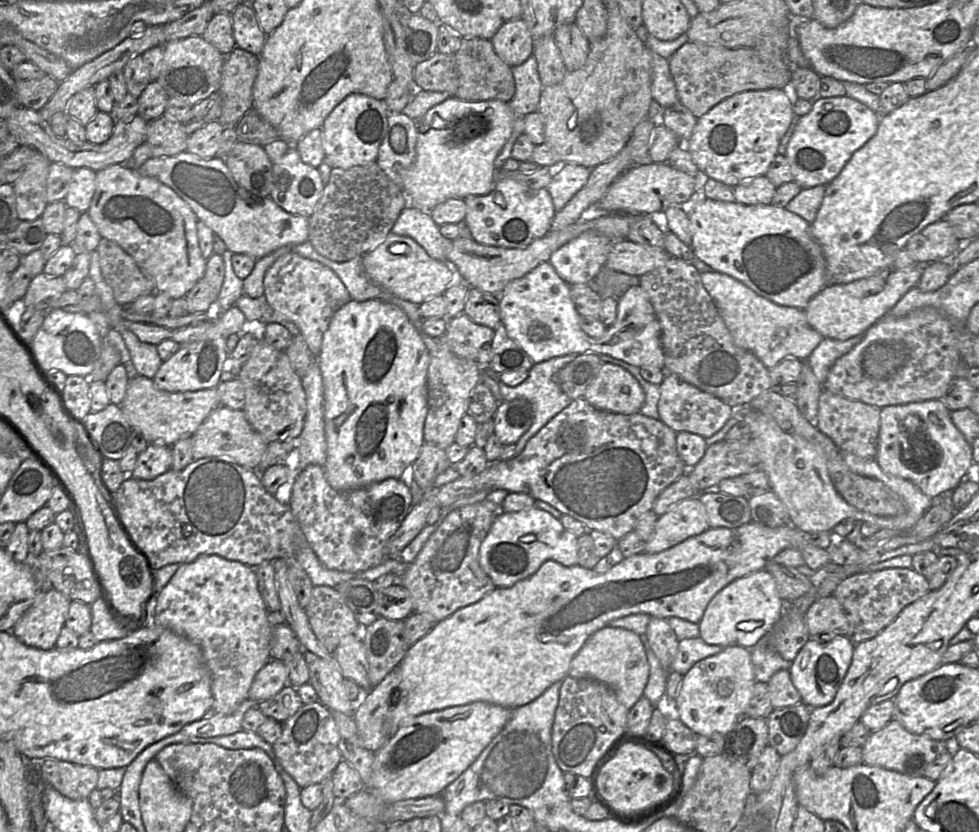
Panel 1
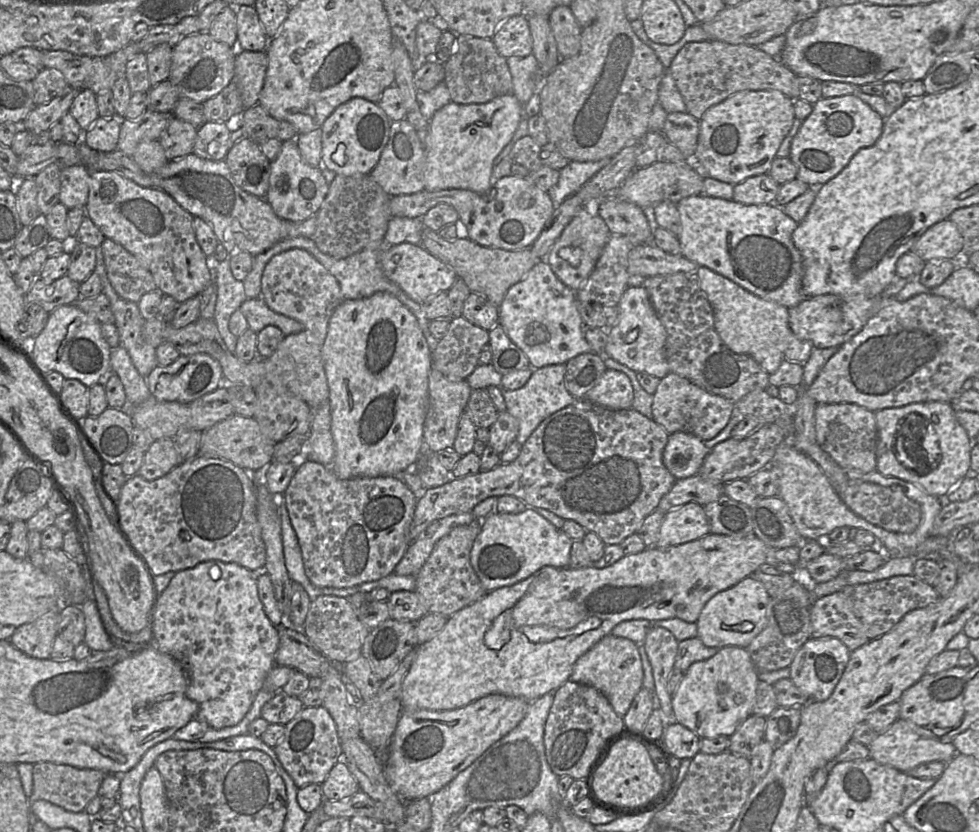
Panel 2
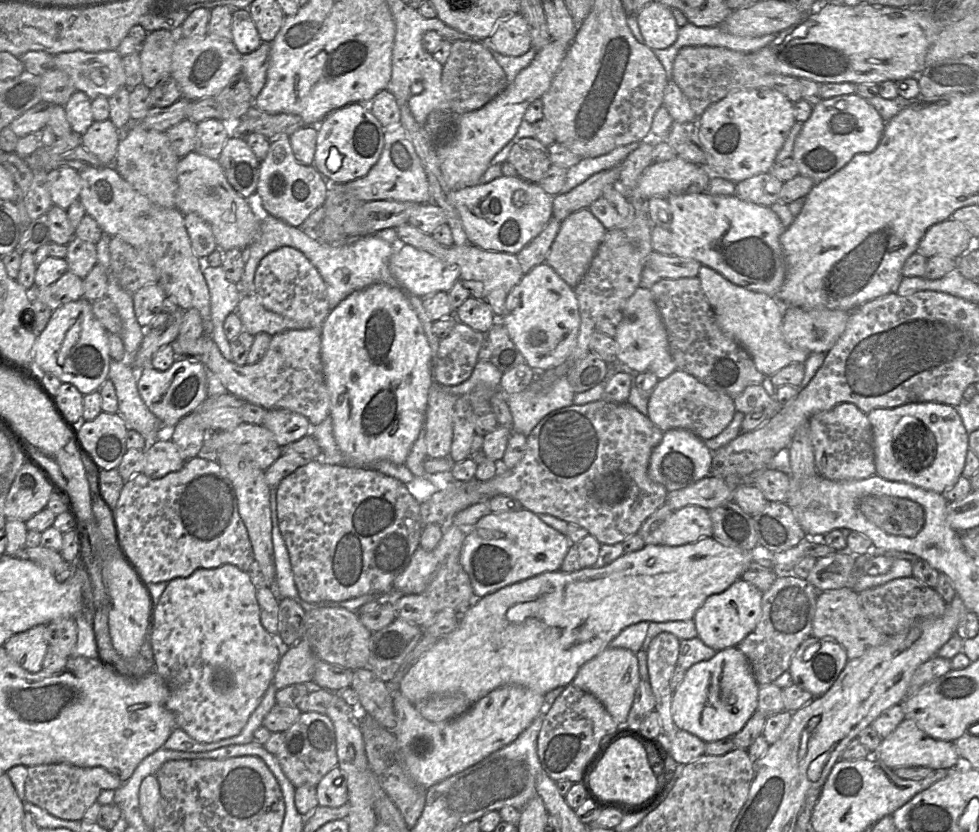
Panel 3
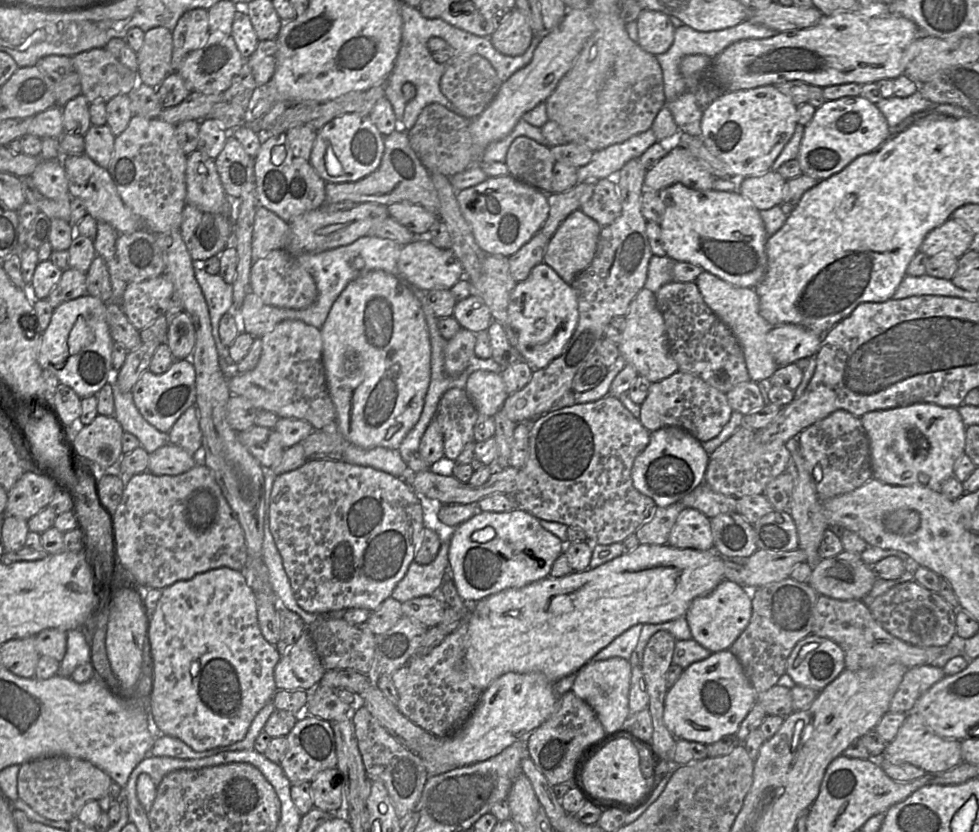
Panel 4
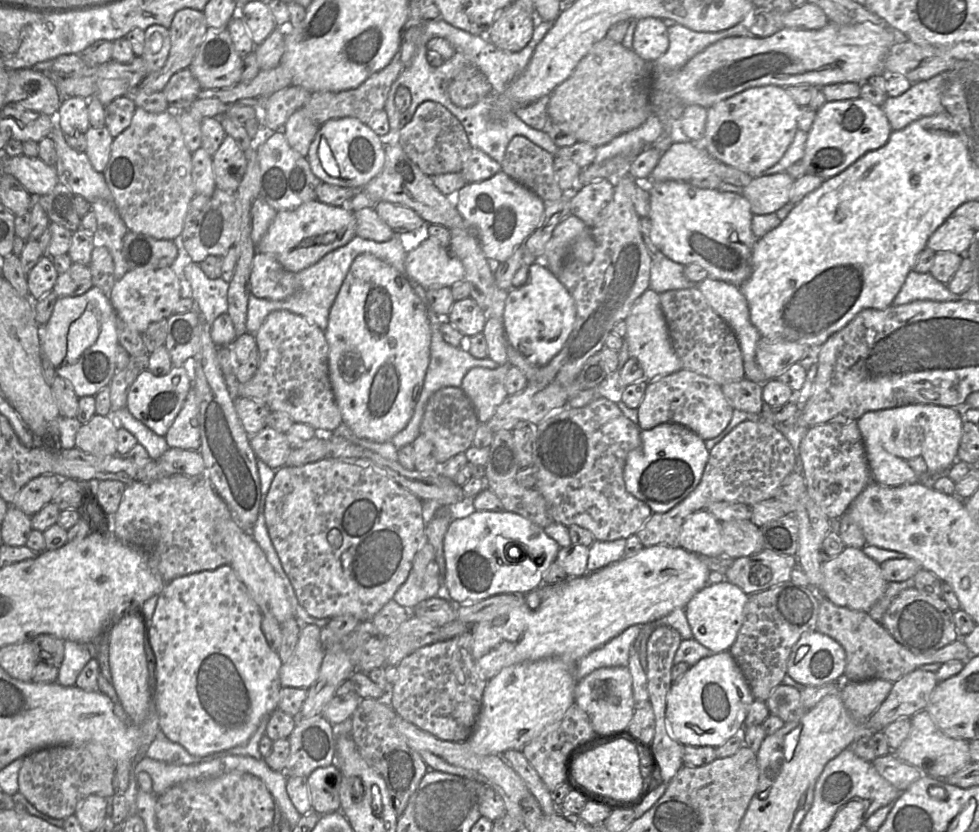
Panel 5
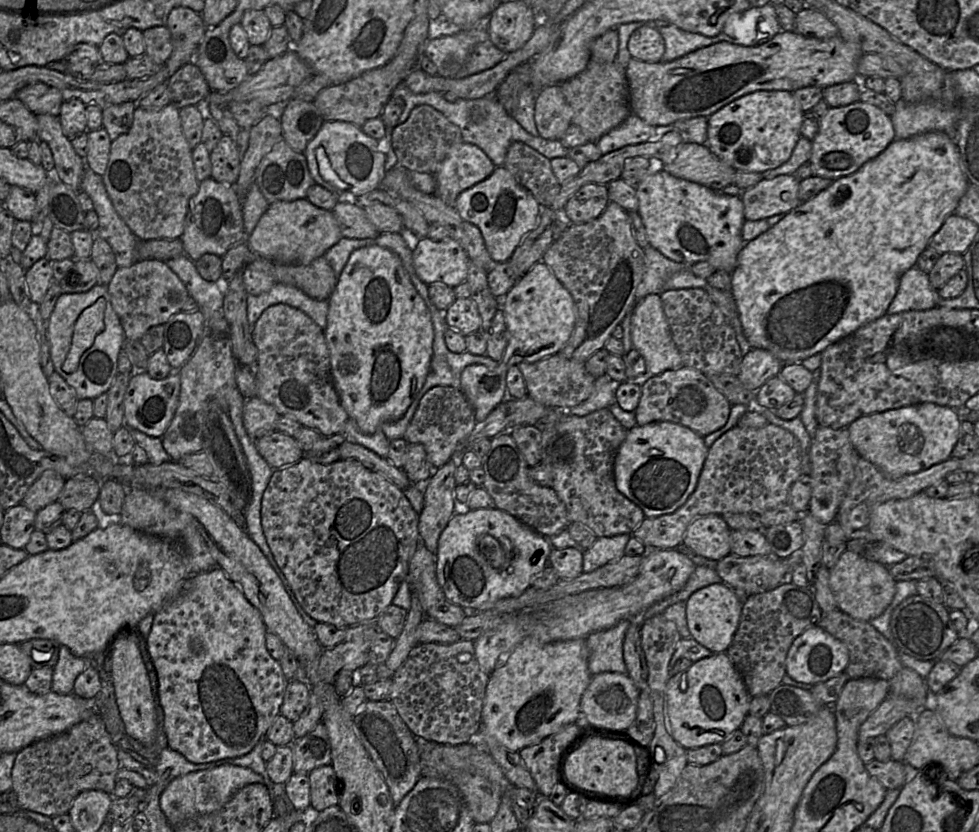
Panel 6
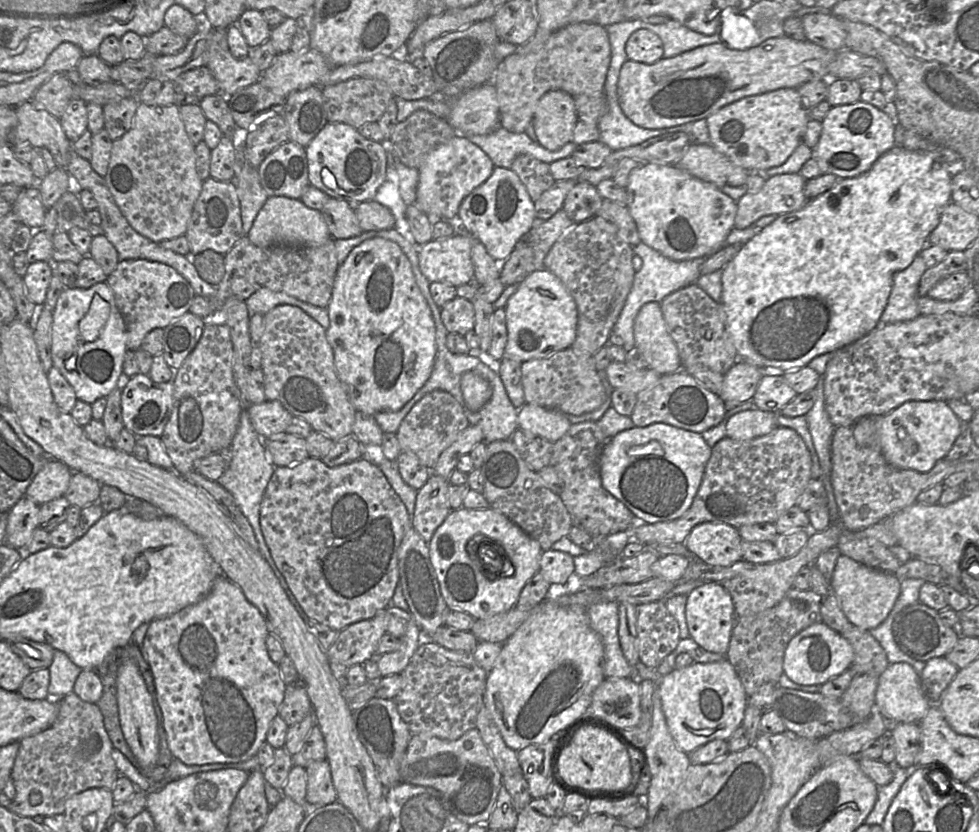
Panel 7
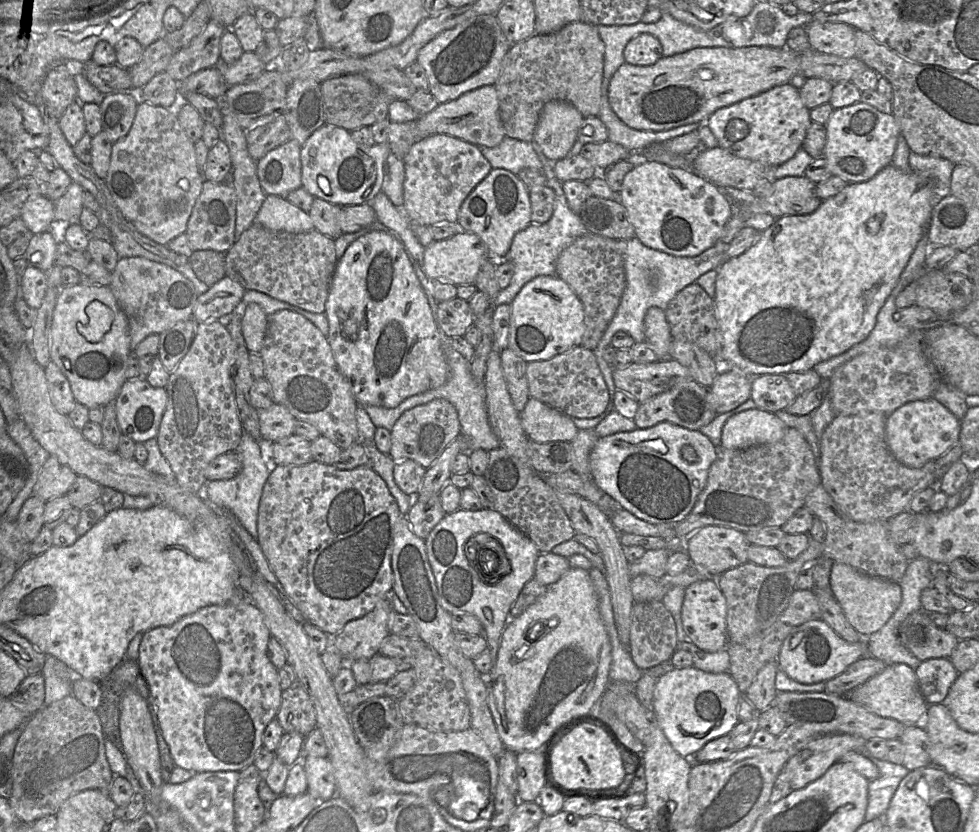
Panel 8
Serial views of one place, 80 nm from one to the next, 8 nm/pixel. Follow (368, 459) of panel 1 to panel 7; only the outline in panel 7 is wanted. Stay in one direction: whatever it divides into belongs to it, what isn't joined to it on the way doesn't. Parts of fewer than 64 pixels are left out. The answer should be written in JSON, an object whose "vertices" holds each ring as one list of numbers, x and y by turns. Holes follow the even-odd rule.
{"vertices":[[381,237,355,246,338,267,327,310,330,325,326,338,333,350,337,375,356,411,373,416,380,411,400,410,429,379,437,352,436,327,430,307,401,248]]}

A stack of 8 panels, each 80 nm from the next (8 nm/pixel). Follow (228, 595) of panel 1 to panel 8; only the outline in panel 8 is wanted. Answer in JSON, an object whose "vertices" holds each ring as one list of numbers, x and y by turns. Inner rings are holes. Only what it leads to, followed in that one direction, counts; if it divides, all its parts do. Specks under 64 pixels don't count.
{"vertices":[[246,597,235,598,223,605,210,605,187,615,171,626,159,626,146,631,140,644,138,666,141,675,149,687,148,704,156,705,159,725,165,741,167,742,176,766,196,773,209,771,236,771,254,764,257,753,263,747,263,735,267,725,277,719,277,713,282,703,282,689,276,667,267,655,270,631,264,622,262,612]]}

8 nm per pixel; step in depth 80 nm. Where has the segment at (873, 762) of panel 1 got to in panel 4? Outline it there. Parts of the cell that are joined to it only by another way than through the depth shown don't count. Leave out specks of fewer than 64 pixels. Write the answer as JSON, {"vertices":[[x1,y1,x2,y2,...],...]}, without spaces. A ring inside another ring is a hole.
{"vertices":[[909,712,896,737,887,744,882,757,892,763,910,763,926,772,943,772,963,762,961,741,946,739,935,734,926,724,924,718]]}

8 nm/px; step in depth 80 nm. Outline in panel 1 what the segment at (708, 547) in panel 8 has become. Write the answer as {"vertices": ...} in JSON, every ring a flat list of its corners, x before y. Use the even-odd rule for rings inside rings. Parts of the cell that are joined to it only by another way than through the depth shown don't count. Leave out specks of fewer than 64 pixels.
{"vertices":[[698,497,684,499,658,517,644,553,660,553,709,528,705,508]]}

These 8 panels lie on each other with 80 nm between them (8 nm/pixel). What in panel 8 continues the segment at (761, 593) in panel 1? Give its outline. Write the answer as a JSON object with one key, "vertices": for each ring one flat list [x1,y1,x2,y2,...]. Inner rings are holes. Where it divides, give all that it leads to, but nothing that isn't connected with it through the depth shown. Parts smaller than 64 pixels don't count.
{"vertices":[[716,579,694,582,685,588,681,609,683,629,689,641,706,652,716,652,726,648,727,635,727,603]]}

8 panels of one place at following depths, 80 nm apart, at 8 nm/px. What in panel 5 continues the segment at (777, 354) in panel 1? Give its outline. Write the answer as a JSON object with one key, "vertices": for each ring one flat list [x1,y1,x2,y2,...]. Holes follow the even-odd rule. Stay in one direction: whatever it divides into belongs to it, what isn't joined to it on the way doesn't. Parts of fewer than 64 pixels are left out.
{"vertices":[[707,277,698,284,698,289,704,295,711,308,733,330,742,353,745,378,756,383,765,383,766,377,756,362,756,347,761,339,761,335,751,323,748,303,744,294,741,292,740,287,731,283]]}

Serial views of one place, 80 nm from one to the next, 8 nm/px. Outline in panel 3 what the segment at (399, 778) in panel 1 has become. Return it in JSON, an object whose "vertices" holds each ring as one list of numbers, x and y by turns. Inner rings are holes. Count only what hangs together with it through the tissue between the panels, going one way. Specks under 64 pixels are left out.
{"vertices":[[508,685,492,690,458,718,433,723,416,710,400,690,391,692,396,714,396,736,410,777,428,789,513,742,541,712,544,697,532,690]]}

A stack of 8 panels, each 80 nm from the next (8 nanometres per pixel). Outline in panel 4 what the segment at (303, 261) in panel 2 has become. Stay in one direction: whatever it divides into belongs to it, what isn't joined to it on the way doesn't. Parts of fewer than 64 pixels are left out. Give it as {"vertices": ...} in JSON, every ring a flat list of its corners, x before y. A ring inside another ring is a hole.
{"vertices":[[284,249,273,250,253,262,250,291,267,305,288,309,305,309,316,301,318,294,313,277]]}

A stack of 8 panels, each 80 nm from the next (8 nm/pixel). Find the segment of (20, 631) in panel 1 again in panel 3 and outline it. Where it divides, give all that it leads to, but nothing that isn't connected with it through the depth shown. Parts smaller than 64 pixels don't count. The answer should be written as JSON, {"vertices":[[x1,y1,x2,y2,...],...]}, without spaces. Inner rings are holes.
{"vertices":[[38,624,10,637,3,645,8,655,31,673,42,670,48,643,45,639,47,624]]}

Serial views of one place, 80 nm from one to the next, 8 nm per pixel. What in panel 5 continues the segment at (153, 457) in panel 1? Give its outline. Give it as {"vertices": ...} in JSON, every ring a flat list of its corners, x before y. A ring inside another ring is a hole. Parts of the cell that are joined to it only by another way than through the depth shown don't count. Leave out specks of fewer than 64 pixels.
{"vertices":[[169,448,157,461,169,474,196,476,206,472,199,451]]}

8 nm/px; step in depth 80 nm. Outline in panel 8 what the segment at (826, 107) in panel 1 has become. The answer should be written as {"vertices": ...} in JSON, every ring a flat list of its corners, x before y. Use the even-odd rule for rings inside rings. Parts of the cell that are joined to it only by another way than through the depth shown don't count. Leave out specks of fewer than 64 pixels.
{"vertices":[[857,102,834,109,828,122,823,125,826,126,827,130,823,157,828,161,832,175,840,176,849,183,865,182,873,178,884,167,892,164,898,138,901,134,893,114,883,113,867,103]]}

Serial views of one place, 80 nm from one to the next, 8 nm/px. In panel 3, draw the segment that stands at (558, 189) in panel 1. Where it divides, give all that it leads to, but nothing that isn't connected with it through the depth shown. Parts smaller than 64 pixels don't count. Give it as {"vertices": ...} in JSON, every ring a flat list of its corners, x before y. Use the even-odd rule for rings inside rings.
{"vertices":[[633,142,597,157,582,158,576,165,568,168,561,193,569,192,600,171,619,166,639,145,640,142]]}

